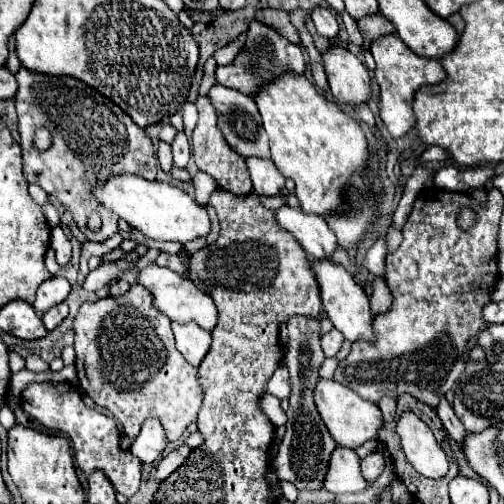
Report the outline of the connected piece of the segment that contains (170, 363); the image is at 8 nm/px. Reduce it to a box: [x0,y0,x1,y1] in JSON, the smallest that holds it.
[74,285,204,451]

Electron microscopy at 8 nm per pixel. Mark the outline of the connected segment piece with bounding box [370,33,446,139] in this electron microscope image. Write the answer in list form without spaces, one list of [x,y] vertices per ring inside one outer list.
[[[384,35],[372,41],[370,53],[376,59],[376,79],[380,83],[380,117],[386,123],[390,135],[394,139],[404,137],[414,127],[414,111],[412,101],[416,91],[422,85],[434,85],[446,79],[446,71],[438,59],[426,59],[412,53],[398,35]]]

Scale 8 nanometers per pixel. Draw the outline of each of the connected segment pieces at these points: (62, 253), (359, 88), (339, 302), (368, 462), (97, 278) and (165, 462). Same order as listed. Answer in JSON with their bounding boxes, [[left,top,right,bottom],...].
[[50,227,72,265],[322,47,372,107],[312,261,376,343],[360,451,386,483],[82,251,138,291],[156,445,192,479]]

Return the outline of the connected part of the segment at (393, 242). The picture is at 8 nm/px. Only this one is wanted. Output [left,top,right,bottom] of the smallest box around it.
[386,227,403,251]

